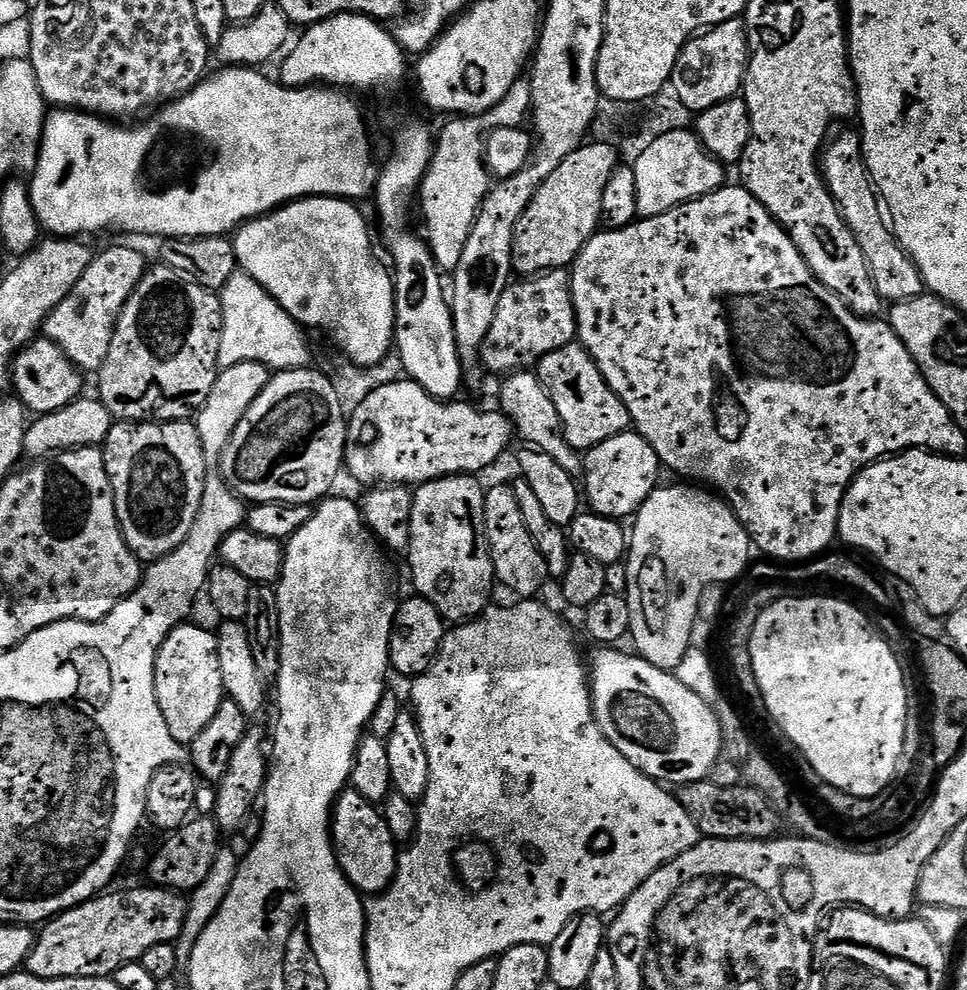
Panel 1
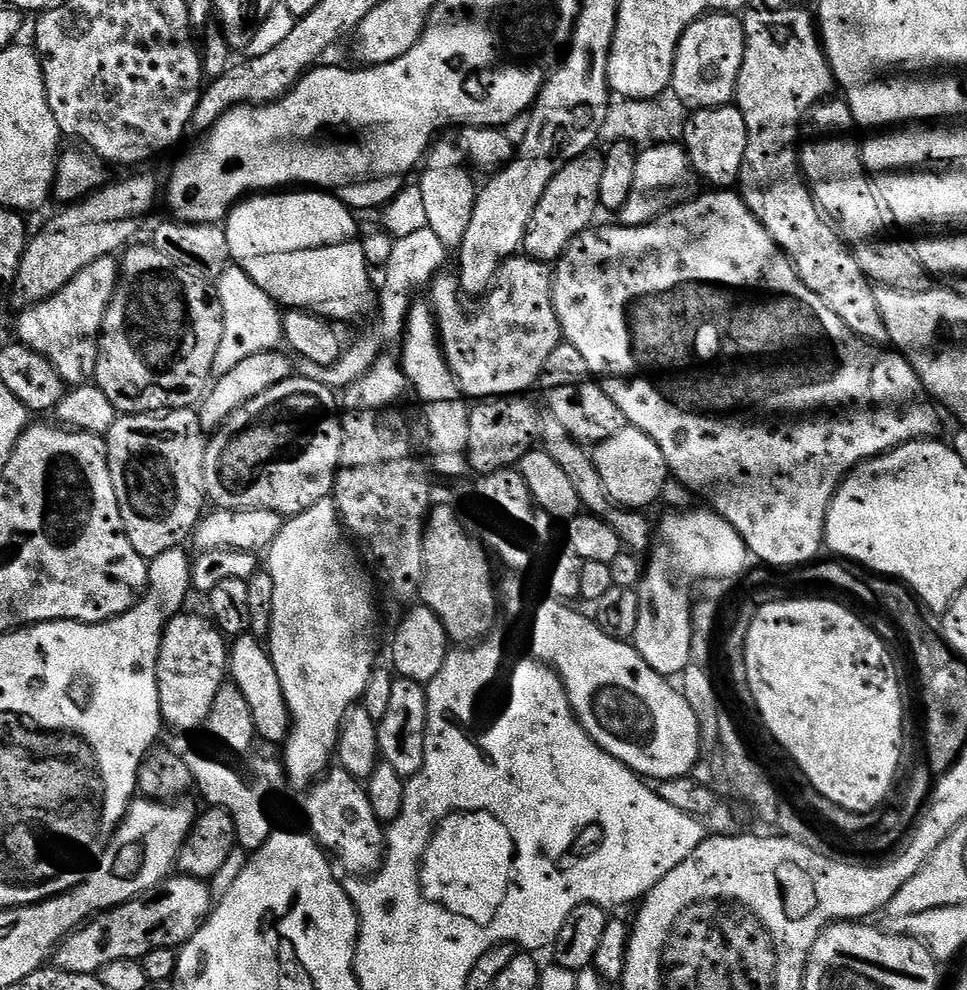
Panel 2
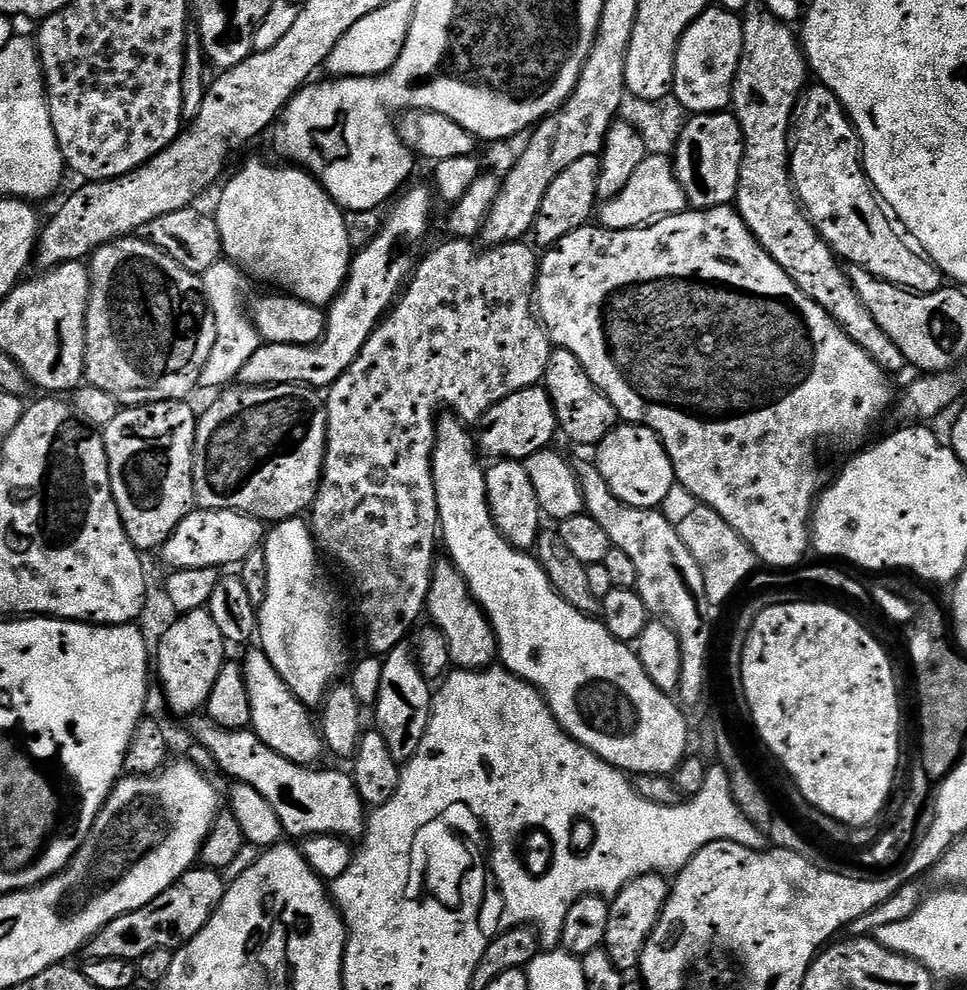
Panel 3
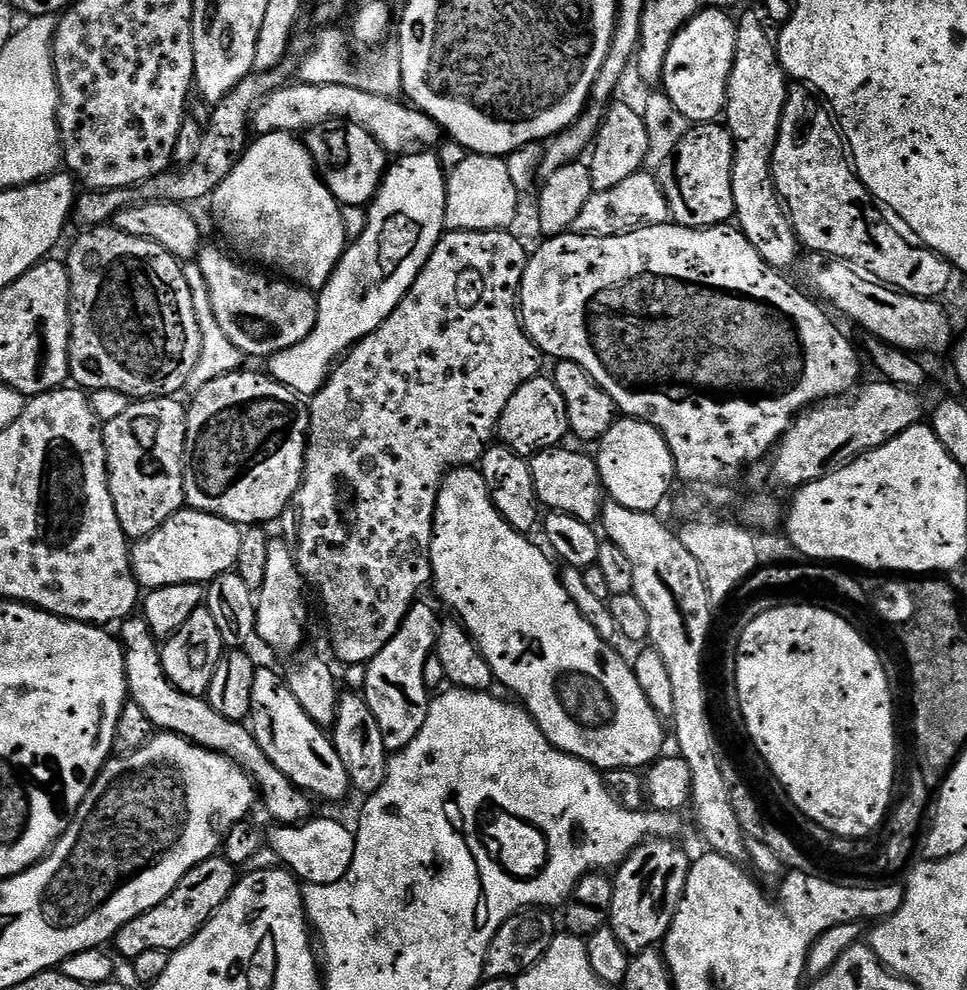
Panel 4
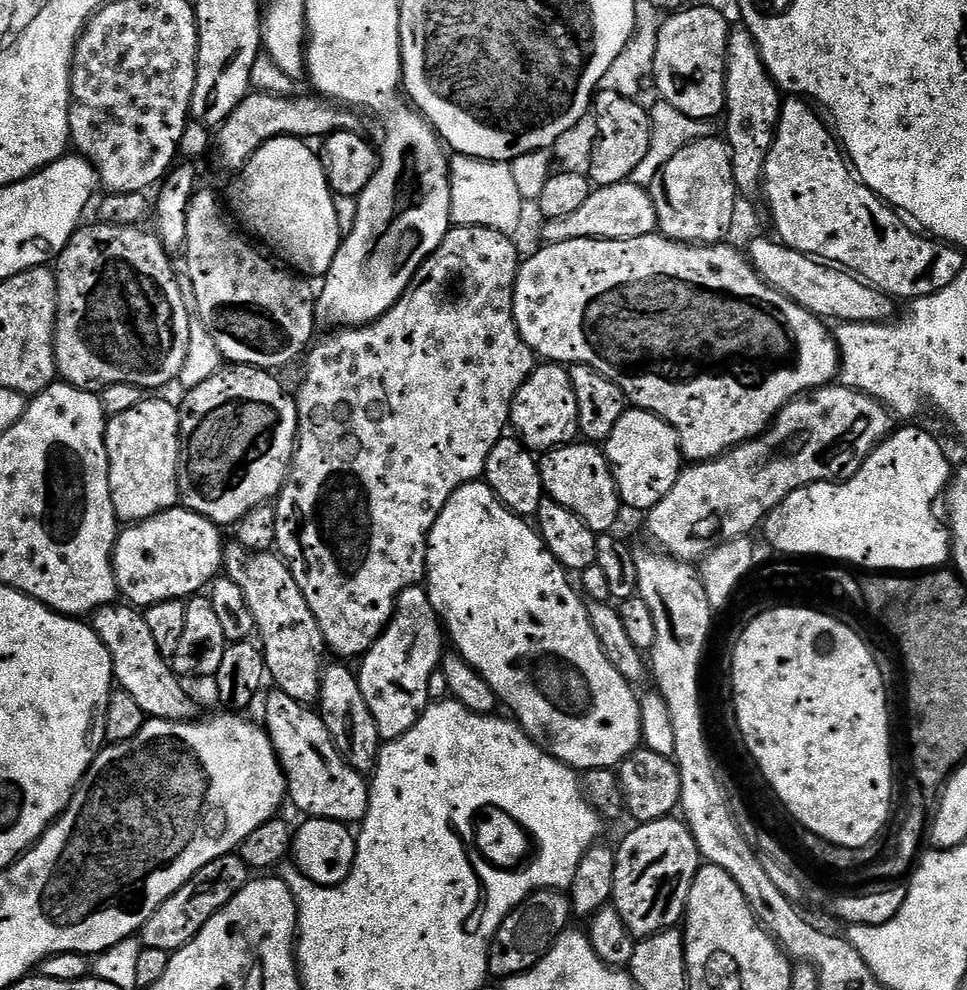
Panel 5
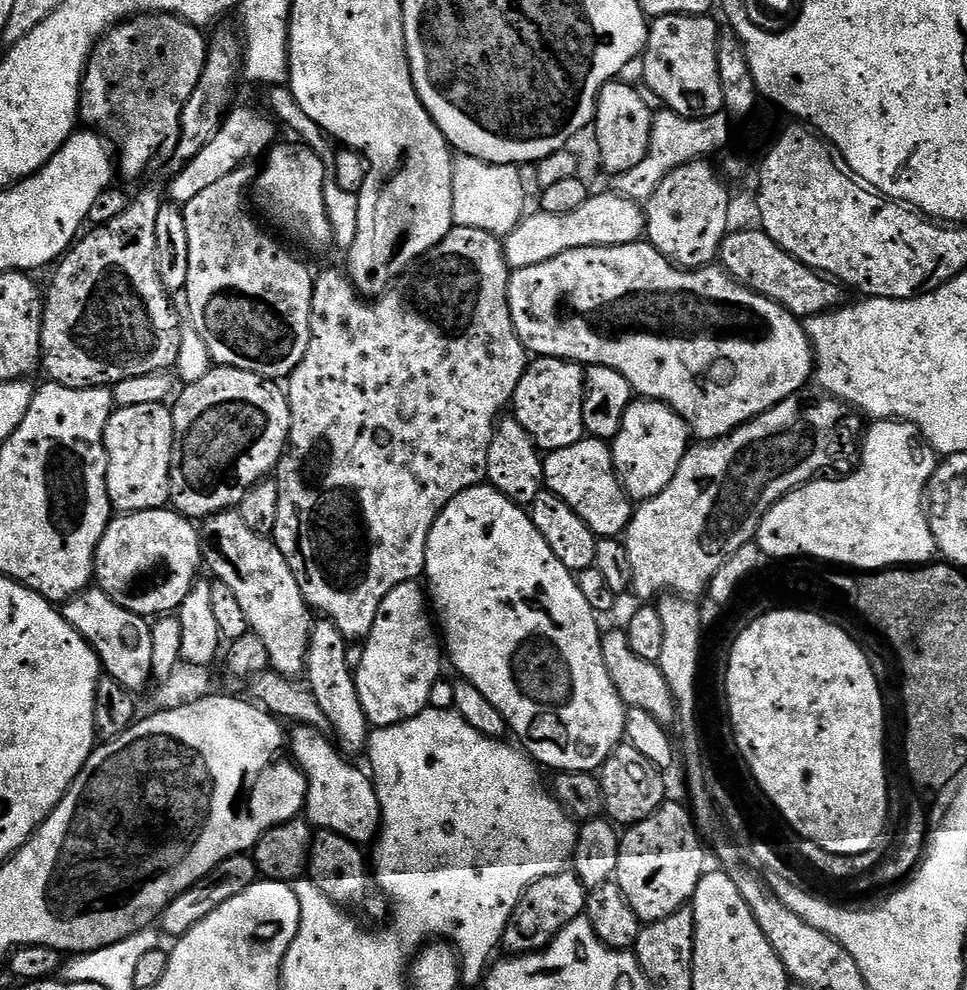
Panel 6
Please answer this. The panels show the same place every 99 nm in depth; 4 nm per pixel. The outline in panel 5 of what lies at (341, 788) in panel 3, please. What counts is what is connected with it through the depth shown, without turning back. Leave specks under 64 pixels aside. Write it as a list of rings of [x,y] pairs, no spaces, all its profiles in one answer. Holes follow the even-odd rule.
[[[117,602],[99,608],[91,617],[90,623],[110,654],[115,683],[123,692],[131,694],[138,706],[142,706],[145,717],[188,722],[197,715],[195,702],[184,693],[184,688],[180,685],[183,684],[181,677],[173,672],[171,663],[161,654],[154,637],[150,635],[150,626],[146,626],[143,611],[127,603]]]

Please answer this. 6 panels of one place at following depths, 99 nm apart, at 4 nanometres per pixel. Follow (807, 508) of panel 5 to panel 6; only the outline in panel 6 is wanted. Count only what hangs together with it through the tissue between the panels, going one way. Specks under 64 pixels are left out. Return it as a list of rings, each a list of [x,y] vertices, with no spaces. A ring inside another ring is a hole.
[[[876,420],[869,423],[862,436],[860,463],[855,472],[839,478],[817,478],[787,492],[762,518],[756,531],[756,544],[765,557],[774,560],[785,550],[816,552],[816,556],[832,556],[832,560],[848,560],[848,564],[892,564],[897,560],[913,560],[918,565],[929,563],[937,555],[934,534],[930,534],[926,511],[926,489],[938,463],[933,450],[912,424],[905,420]]]

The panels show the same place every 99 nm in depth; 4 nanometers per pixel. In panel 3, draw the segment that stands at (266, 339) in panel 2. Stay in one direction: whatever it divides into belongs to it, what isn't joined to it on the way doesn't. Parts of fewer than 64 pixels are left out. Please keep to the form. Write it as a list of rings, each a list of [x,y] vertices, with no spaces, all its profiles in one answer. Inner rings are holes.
[[[221,258],[214,266],[210,266],[210,270],[202,274],[202,291],[214,314],[216,337],[214,350],[210,350],[210,358],[206,358],[206,366],[202,366],[199,382],[201,389],[223,390],[229,387],[239,377],[242,366],[246,366],[254,350],[258,350],[262,343],[246,304],[244,308],[244,296],[240,293],[240,276],[242,277],[241,269],[227,258]]]

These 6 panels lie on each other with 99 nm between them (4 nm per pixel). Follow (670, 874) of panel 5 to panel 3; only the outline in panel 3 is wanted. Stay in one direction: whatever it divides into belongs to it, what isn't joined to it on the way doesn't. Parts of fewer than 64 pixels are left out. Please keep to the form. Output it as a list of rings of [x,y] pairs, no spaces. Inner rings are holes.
[[[647,872],[646,875],[634,878],[629,882],[617,896],[611,897],[608,905],[610,919],[606,921],[606,938],[602,947],[608,951],[610,954],[610,962],[614,962],[614,966],[618,966],[620,972],[631,974],[631,972],[635,973],[639,969],[642,950],[646,946],[646,942],[650,938],[650,934],[654,930],[654,926],[658,922],[662,910],[666,906],[669,891],[669,881],[661,873]]]

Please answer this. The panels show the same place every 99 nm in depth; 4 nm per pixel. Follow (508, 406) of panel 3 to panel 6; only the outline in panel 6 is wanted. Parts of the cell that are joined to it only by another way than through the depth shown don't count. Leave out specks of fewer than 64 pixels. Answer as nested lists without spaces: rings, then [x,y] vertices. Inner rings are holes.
[[[553,356],[533,359],[518,382],[518,390],[512,395],[511,411],[514,419],[530,434],[537,448],[545,453],[574,446],[585,439],[582,422],[582,398],[584,397],[584,368],[571,360],[559,360]]]

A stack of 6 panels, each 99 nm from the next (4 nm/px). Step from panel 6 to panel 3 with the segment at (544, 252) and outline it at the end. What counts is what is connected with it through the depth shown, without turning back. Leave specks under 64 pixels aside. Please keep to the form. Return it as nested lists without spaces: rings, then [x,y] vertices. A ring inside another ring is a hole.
[[[649,155],[634,170],[630,182],[614,198],[603,201],[598,208],[598,224],[601,228],[609,228],[611,232],[621,232],[631,228],[642,228],[664,216],[673,216],[679,212],[689,211],[690,205],[682,186],[676,177],[673,161],[667,156]]]

